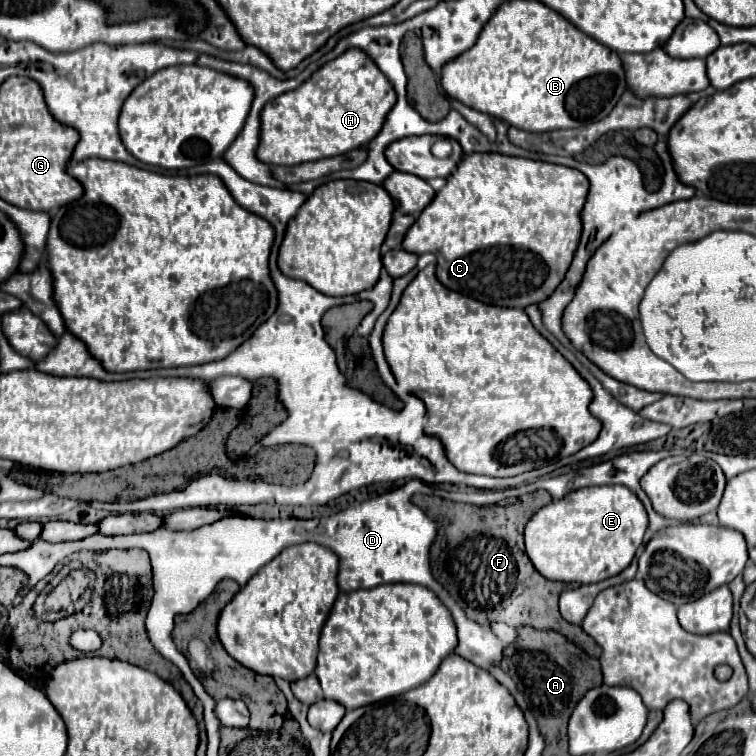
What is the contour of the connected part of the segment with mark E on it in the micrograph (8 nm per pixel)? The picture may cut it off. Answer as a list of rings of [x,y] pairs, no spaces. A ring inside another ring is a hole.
[[[591,486],[569,492],[565,498],[555,500],[541,510],[537,510],[531,520],[525,524],[525,552],[531,564],[541,576],[557,582],[575,582],[575,584],[593,584],[605,578],[611,578],[623,572],[647,530],[647,514],[641,500],[625,486]]]

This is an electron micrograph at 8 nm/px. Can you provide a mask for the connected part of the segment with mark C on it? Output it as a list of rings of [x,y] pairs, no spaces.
[[[475,152],[475,154],[463,156],[463,160],[453,170],[453,174],[447,178],[447,184],[437,192],[437,196],[429,202],[429,206],[423,208],[423,212],[417,216],[413,226],[407,230],[401,246],[403,246],[403,250],[417,254],[417,256],[427,254],[427,252],[435,254],[435,258],[437,258],[437,280],[445,288],[459,292],[463,296],[469,296],[469,298],[473,296],[475,300],[485,302],[485,304],[505,306],[505,308],[525,308],[529,304],[537,304],[537,302],[543,302],[545,298],[549,298],[549,294],[561,284],[561,278],[565,278],[565,272],[573,260],[573,250],[577,248],[577,238],[581,236],[581,208],[585,204],[587,192],[589,192],[589,182],[579,170],[557,166],[557,164],[547,164],[547,162],[539,162],[539,160],[529,160],[529,158]]]

